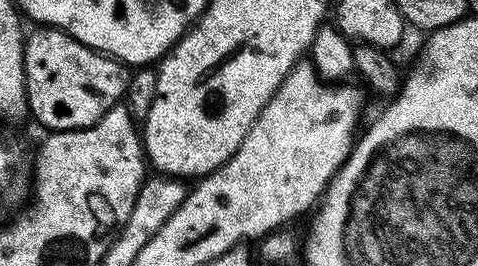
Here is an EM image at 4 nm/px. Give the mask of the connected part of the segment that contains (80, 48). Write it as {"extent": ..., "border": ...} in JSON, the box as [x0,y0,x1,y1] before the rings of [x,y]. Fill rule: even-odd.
{"extent":[23,29,129,132],"border":[[[54,29],[39,30],[26,36],[23,44],[25,53],[25,89],[27,90],[27,109],[30,118],[39,119],[39,123],[48,132],[76,131],[93,125],[103,119],[109,109],[113,109],[126,96],[129,71],[118,59],[94,51],[72,35]]]}

